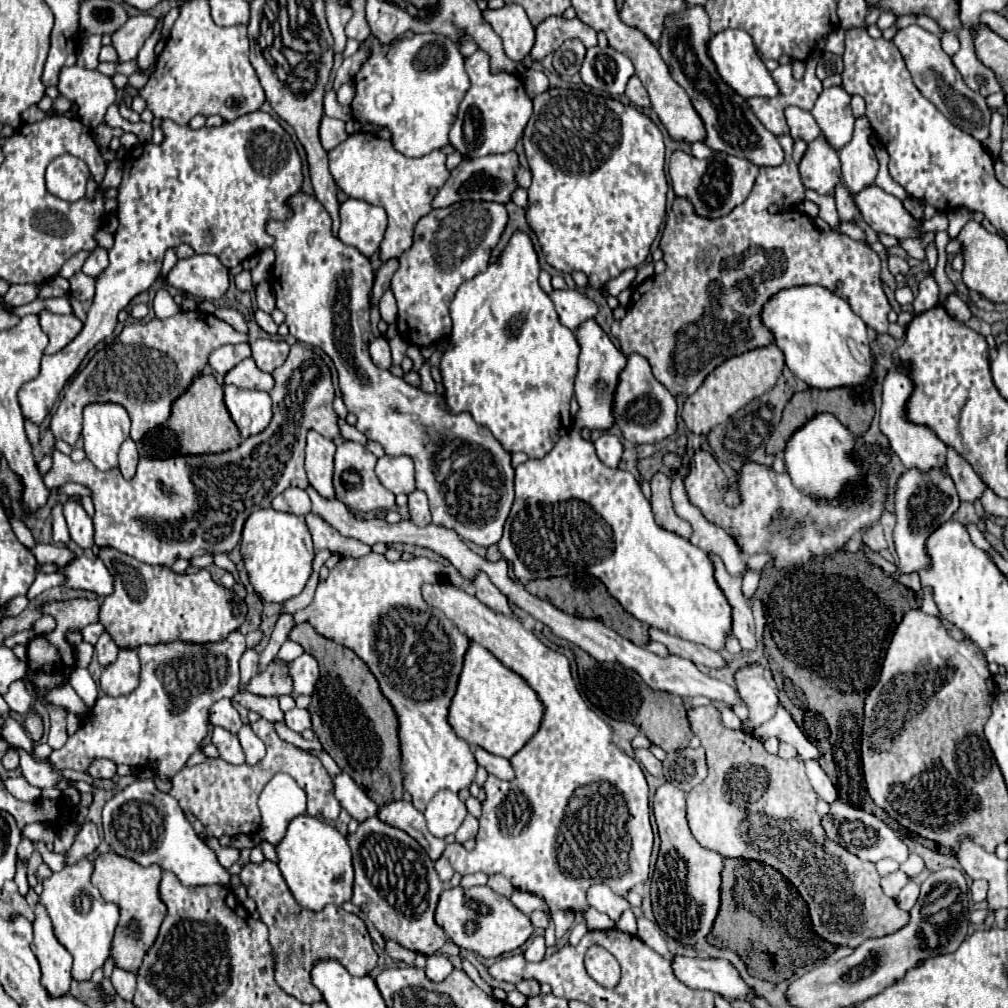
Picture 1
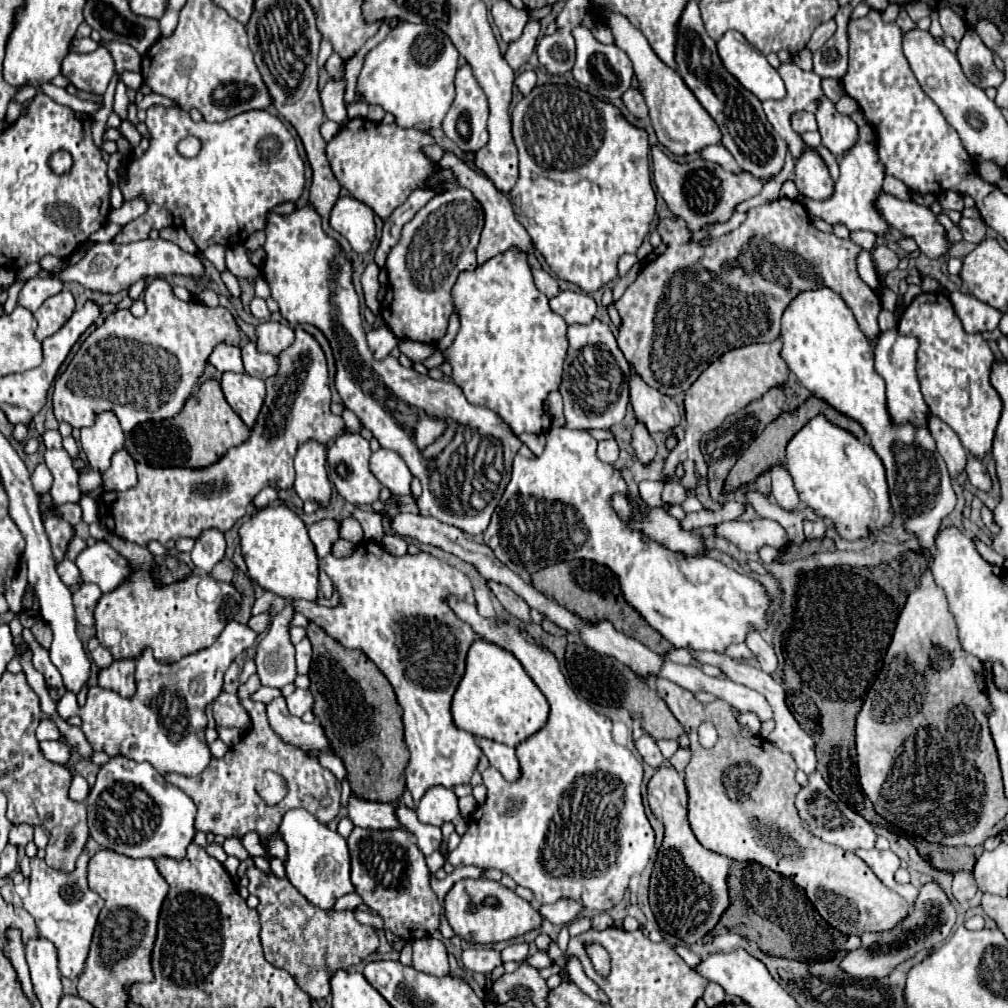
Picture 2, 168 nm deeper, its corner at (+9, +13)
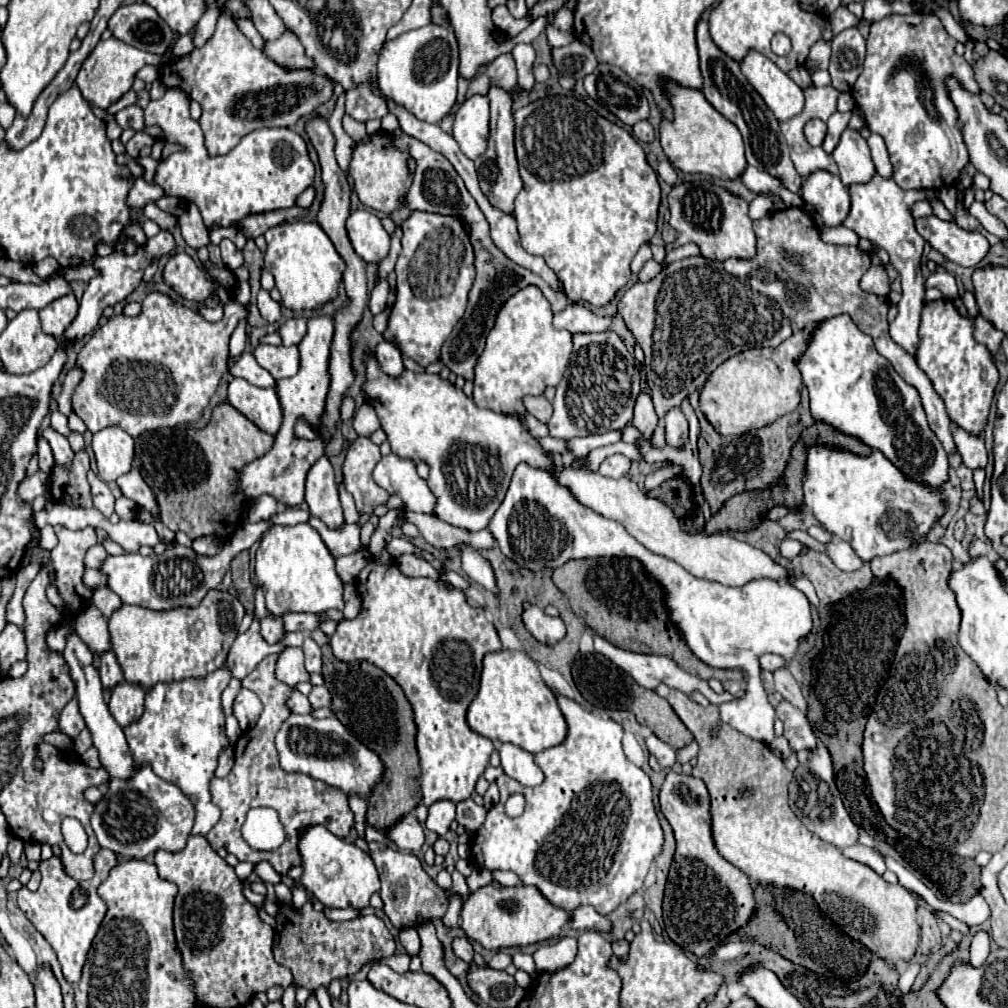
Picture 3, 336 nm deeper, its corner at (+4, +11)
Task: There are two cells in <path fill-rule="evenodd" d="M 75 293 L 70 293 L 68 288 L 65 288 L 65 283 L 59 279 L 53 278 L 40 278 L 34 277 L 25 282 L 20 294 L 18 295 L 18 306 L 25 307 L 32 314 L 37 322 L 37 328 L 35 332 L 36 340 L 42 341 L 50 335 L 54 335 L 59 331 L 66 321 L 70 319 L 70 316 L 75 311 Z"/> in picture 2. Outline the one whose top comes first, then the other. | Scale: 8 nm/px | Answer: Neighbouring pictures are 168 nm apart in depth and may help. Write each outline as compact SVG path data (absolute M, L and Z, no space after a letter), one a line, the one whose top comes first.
M34 277L25 282L20 294L18 295L18 306L25 307L30 312L35 313L42 303L62 292L65 283L59 279Z
M64 288L62 292L46 299L33 313L37 322L36 340L42 341L54 335L66 324L75 311L75 296L75 293L72 294L68 288Z

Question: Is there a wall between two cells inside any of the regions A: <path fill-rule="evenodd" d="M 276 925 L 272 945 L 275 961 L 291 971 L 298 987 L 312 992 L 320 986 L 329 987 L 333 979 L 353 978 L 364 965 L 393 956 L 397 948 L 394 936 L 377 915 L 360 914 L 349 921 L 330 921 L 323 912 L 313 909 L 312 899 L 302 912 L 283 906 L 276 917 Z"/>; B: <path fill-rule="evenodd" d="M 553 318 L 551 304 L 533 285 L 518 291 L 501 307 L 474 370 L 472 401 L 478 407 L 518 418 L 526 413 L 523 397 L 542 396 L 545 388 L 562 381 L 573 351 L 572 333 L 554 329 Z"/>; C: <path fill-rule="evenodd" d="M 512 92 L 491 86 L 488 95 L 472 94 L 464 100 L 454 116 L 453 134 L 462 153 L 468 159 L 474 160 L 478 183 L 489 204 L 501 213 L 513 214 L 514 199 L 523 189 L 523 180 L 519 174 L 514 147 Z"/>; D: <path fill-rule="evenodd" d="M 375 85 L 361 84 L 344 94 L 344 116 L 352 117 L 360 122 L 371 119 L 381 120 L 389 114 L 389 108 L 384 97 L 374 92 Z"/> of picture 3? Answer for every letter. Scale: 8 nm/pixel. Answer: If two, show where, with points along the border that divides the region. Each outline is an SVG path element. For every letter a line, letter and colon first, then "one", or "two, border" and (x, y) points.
A: one
B: one
C: two, border (486, 95), (489, 102), (487, 145), (485, 150), (473, 159)
D: one

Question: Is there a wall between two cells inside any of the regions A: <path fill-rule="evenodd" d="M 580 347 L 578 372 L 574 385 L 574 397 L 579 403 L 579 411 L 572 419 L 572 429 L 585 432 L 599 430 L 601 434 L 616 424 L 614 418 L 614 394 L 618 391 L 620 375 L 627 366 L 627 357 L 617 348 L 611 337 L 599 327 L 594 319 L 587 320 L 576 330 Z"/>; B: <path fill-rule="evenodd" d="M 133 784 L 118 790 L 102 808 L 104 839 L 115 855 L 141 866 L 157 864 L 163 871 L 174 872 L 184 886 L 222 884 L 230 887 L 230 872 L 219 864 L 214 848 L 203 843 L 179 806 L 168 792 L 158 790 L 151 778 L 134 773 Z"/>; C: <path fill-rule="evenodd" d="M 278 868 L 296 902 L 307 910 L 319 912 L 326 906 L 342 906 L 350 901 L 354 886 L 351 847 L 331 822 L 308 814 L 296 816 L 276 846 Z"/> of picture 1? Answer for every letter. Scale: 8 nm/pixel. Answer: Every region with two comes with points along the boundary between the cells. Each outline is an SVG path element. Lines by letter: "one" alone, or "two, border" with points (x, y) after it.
A: one
B: one
C: one

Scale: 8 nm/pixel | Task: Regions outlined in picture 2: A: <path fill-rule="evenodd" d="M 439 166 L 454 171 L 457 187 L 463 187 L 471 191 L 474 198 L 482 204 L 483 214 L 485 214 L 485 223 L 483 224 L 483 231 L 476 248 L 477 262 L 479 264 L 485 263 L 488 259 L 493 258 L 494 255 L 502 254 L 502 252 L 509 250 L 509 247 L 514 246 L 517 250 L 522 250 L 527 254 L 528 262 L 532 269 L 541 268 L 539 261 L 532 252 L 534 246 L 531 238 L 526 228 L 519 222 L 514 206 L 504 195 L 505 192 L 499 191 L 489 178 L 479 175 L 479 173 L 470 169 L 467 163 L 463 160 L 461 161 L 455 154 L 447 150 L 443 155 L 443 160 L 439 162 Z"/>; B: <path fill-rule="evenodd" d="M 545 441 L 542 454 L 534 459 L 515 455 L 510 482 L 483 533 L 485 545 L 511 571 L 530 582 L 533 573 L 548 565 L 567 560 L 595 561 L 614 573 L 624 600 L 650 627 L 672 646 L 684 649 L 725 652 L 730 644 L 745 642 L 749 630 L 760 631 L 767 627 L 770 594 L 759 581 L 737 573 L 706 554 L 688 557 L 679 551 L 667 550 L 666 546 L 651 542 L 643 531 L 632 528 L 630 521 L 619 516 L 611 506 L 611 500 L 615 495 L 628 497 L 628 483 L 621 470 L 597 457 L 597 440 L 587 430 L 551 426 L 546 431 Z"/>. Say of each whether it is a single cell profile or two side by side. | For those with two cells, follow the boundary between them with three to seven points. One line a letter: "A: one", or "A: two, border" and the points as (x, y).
A: one
B: one

